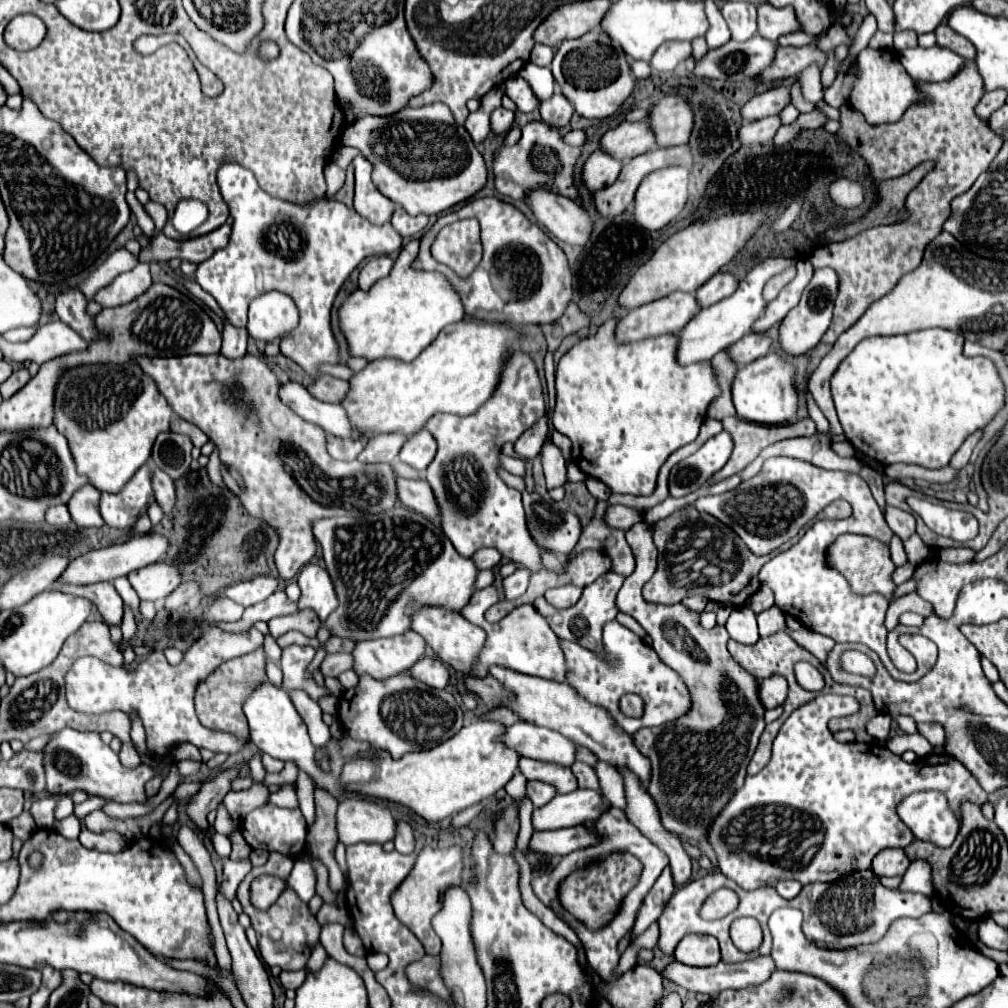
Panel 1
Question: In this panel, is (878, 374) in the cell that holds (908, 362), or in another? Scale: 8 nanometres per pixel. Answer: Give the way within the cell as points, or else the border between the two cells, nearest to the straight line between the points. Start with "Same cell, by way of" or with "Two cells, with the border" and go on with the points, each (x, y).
Same cell, by way of (888, 359)

